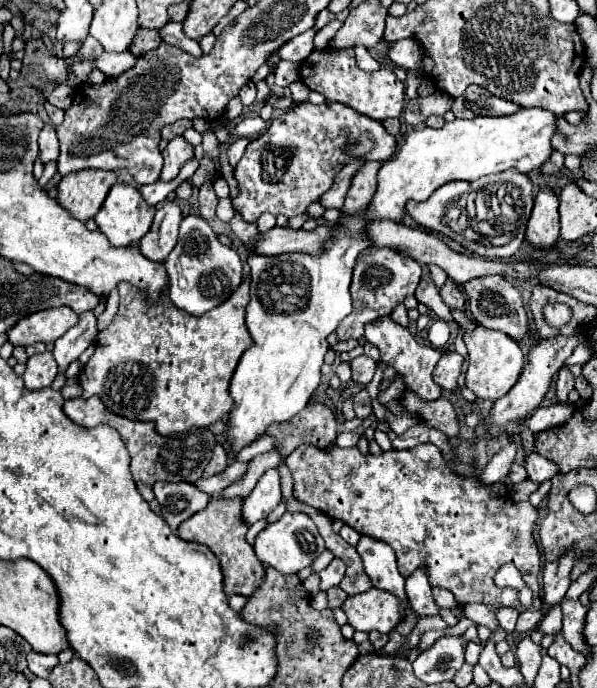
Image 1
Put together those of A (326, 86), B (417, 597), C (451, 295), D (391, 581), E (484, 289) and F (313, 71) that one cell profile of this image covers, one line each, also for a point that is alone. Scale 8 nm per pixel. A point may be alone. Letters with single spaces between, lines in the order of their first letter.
A F
B
C
D
E

